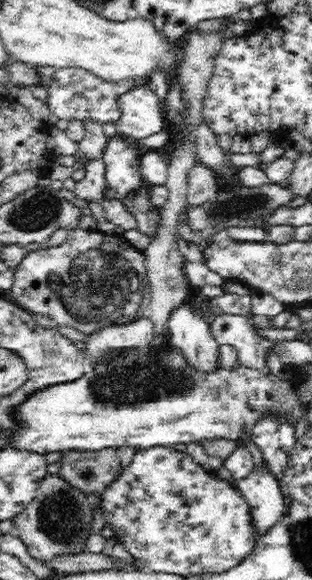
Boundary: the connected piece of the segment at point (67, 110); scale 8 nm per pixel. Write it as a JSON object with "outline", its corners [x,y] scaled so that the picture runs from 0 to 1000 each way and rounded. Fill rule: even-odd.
{"outline":[[[189,117],[151,138],[151,157],[157,159],[154,186],[160,193],[192,207],[260,207],[266,214],[314,210],[330,214],[372,214],[391,205],[397,184],[388,183],[388,169],[442,150],[478,150],[478,133],[417,131],[359,138],[327,134],[279,117]]]}

